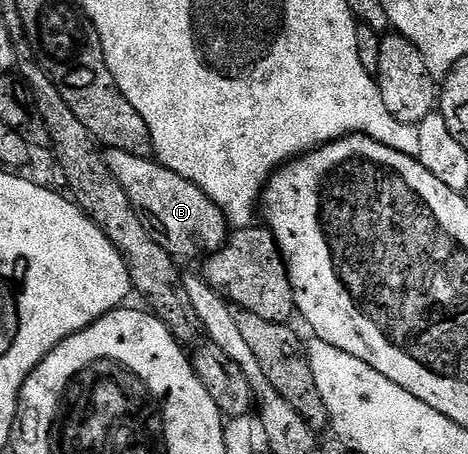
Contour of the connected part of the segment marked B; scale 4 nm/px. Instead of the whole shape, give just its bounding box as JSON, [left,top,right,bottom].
[103,148,229,258]

